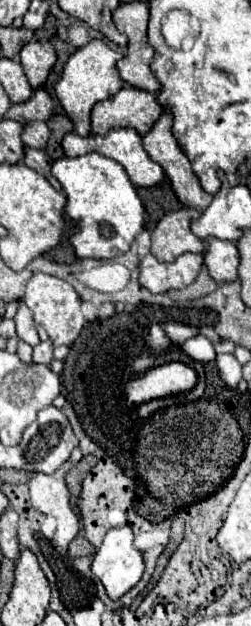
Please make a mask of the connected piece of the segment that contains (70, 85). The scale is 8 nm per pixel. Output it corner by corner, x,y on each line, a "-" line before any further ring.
93,39
85,47
77,49
69,57
69,61
65,63
61,79
55,85
55,93
57,93
59,103
63,105
63,109
67,111
71,121
75,123
75,131
81,137
89,137
91,135
91,109
93,109
93,105
97,101
101,101
101,99
113,97
125,85
121,81
119,73
117,73
117,67
115,67
121,57
123,57
123,53
113,51
101,39

